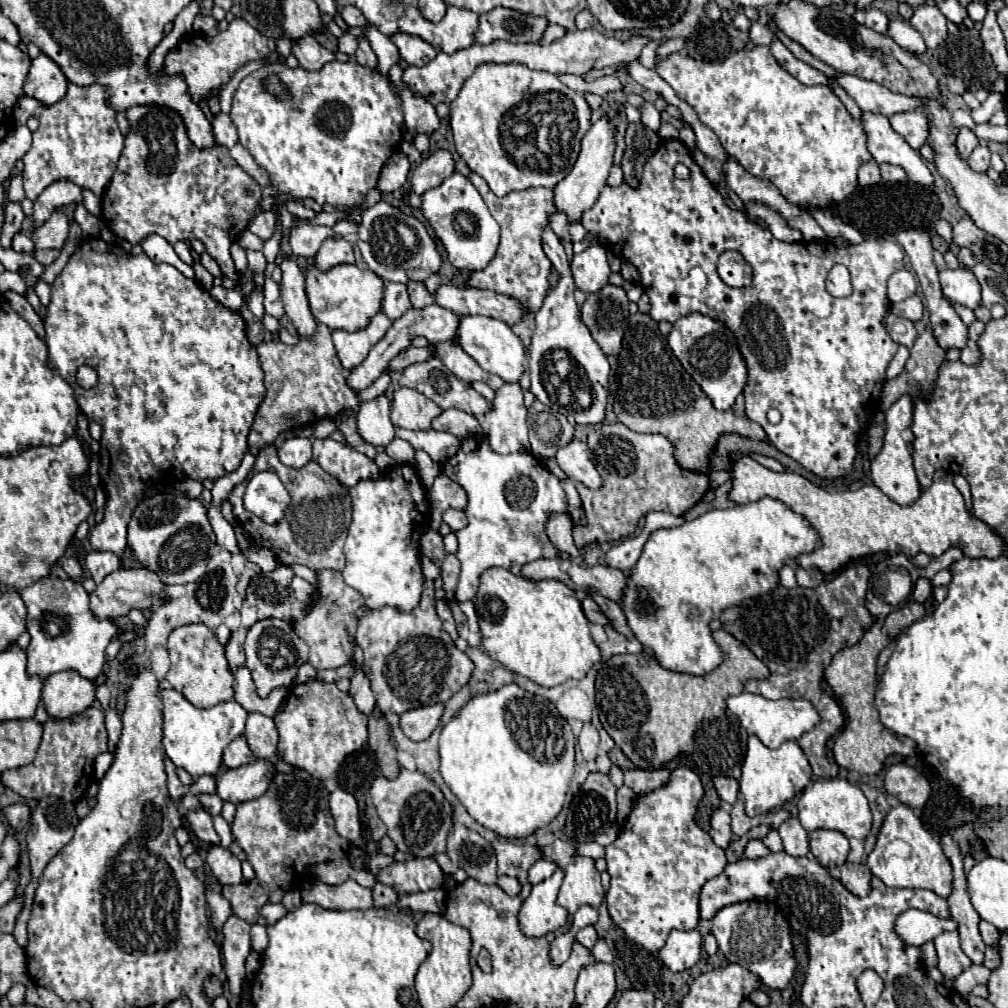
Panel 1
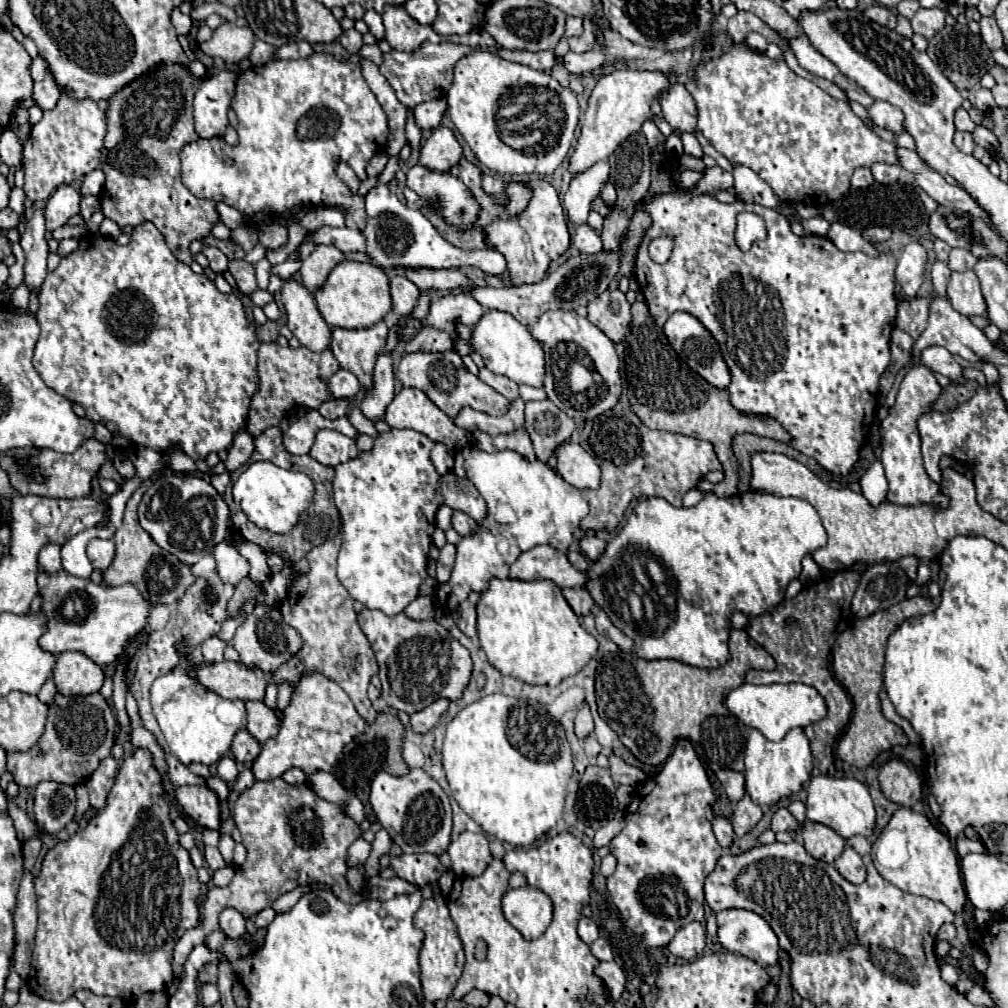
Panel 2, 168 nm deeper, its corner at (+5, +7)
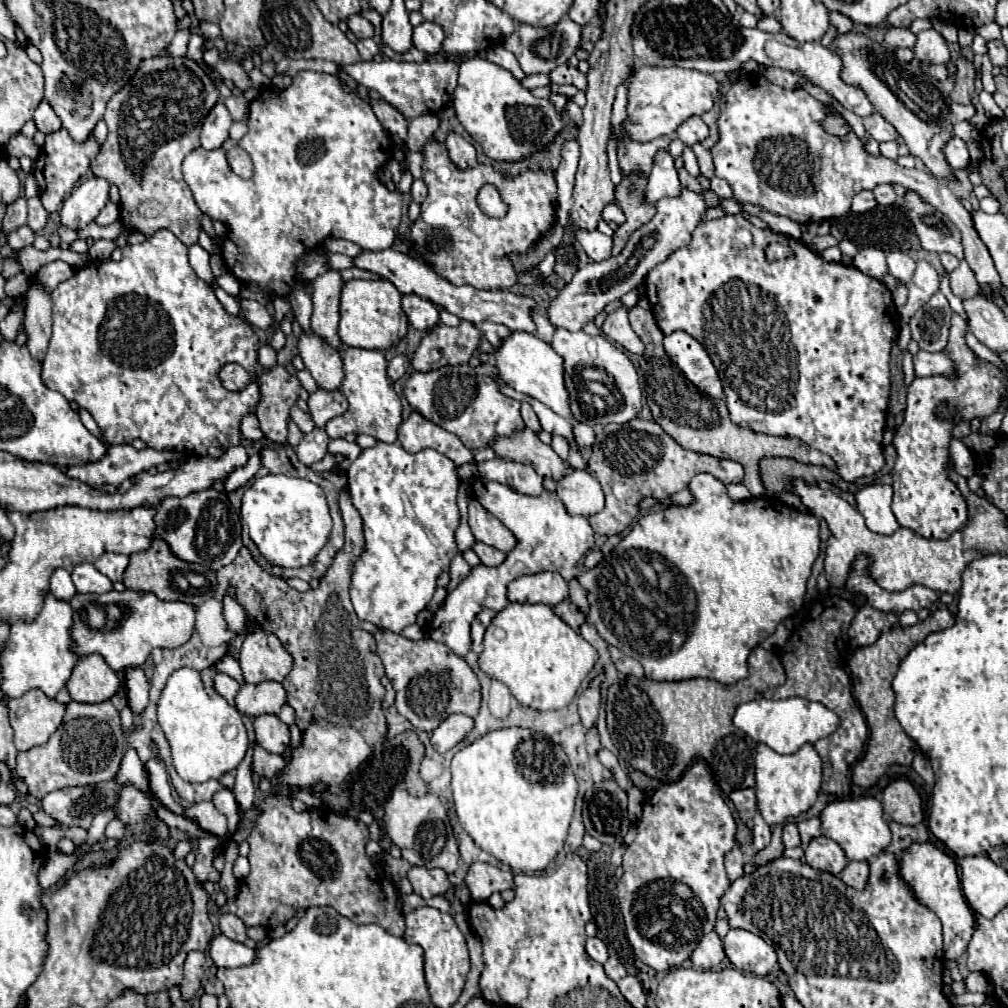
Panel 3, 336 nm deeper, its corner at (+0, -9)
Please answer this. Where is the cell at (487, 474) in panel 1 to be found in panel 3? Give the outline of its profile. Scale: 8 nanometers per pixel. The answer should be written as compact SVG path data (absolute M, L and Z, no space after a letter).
M478 478L474 482L474 498L514 534L516 546L506 554L506 560L500 566L474 566L472 572L458 584L458 588L446 596L444 604L434 614L426 630L428 638L446 644L458 656L464 656L470 650L470 622L474 616L482 608L498 612L508 604L506 594L512 580L542 570L556 570L564 580L570 580L582 572L580 558L584 558L584 554L594 546L594 532L588 524L588 518L568 514L556 492L544 490L538 496L528 496L512 490L508 484Z

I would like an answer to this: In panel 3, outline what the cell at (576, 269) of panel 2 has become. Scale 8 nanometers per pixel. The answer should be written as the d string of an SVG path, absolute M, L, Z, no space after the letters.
M682 188L680 196L674 198L662 198L656 202L656 216L638 228L626 242L624 250L616 258L608 258L604 262L590 262L582 268L576 270L572 280L558 292L556 298L550 300L546 316L552 322L554 328L564 328L564 330L582 330L586 322L592 322L610 302L622 298L628 290L632 290L636 284L642 284L650 268L666 260L674 248L682 248L690 242L690 236L698 222L702 220L704 212L712 206L720 204L720 196L714 190L704 190L700 194Z

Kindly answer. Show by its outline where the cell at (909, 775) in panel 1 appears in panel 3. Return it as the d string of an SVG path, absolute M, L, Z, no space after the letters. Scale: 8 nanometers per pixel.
M898 778L886 786L882 794L882 806L894 822L916 826L924 820L922 800L914 786L904 778Z

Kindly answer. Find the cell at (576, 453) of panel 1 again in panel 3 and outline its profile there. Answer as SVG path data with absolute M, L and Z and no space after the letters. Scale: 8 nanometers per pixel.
M572 470L566 474L562 480L558 480L556 492L570 514L590 516L604 508L602 488L586 470Z

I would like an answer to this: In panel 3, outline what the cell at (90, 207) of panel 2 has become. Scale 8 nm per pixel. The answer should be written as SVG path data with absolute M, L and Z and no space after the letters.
M108 202L102 210L100 210L100 214L96 216L96 224L100 224L100 226L108 226L108 224L112 224L114 220L118 220L118 204L114 204L114 202Z

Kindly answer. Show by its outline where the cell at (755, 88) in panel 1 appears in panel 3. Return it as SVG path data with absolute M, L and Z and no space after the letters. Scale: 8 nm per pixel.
M762 74L740 76L736 82L730 84L730 88L726 92L726 104L716 122L718 124L718 142L710 148L714 166L716 166L716 176L730 182L738 202L758 204L768 212L788 216L800 224L812 224L812 222L820 222L820 220L846 216L850 212L854 194L858 194L860 190L872 190L878 184L900 184L906 190L916 192L926 204L930 204L938 212L946 214L958 226L958 230L962 232L966 262L970 264L978 284L982 288L990 288L992 298L1002 298L1002 292L1000 292L1002 284L1000 284L1000 276L994 268L994 260L992 260L988 248L982 244L978 232L974 232L970 212L960 204L960 200L954 196L954 192L944 182L940 182L938 178L934 178L932 174L928 174L926 170L922 170L918 166L904 168L896 160L890 160L882 154L878 154L878 156L868 154L868 150L864 148L862 140L856 136L856 132L852 130L850 124L846 124L848 132L842 138L828 134L822 124L828 114L830 114L830 110L804 90L782 88L778 84L768 82Z

